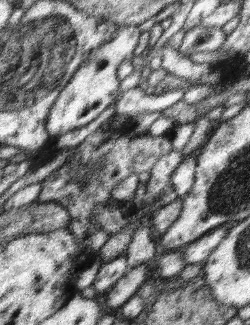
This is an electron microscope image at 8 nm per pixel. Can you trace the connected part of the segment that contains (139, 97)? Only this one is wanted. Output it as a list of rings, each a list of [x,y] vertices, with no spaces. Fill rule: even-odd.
[[[140,87],[131,88],[127,91],[121,101],[119,101],[119,114],[134,117],[141,113],[155,113],[156,111],[165,111],[173,105],[177,105],[183,100],[187,91],[183,87],[175,88],[172,91],[165,91],[162,95],[147,96],[145,90]]]

